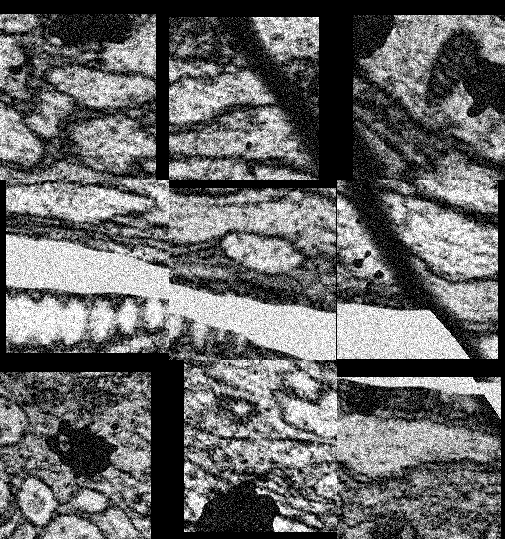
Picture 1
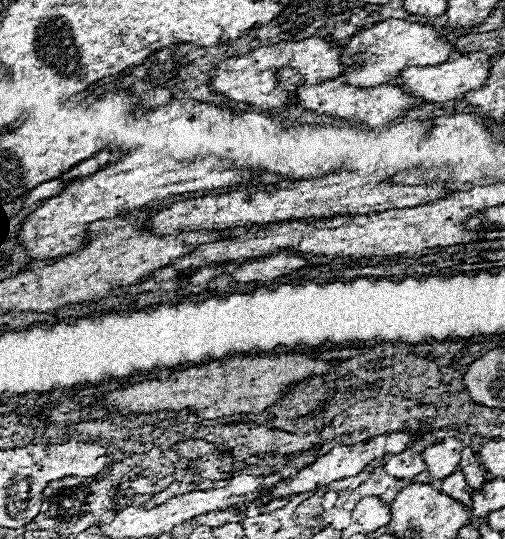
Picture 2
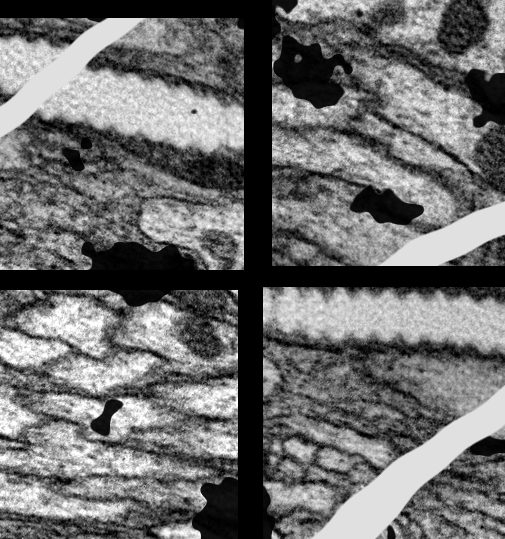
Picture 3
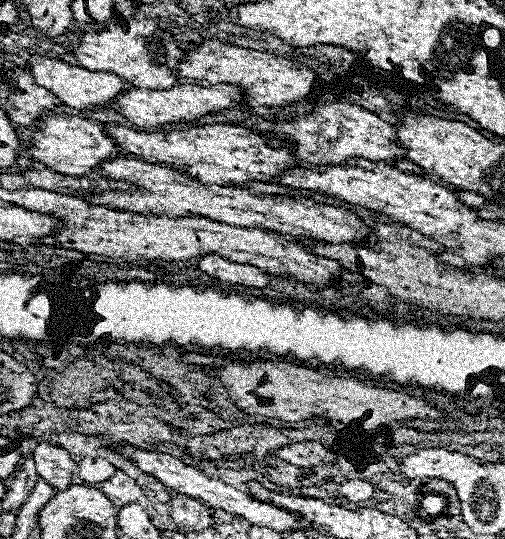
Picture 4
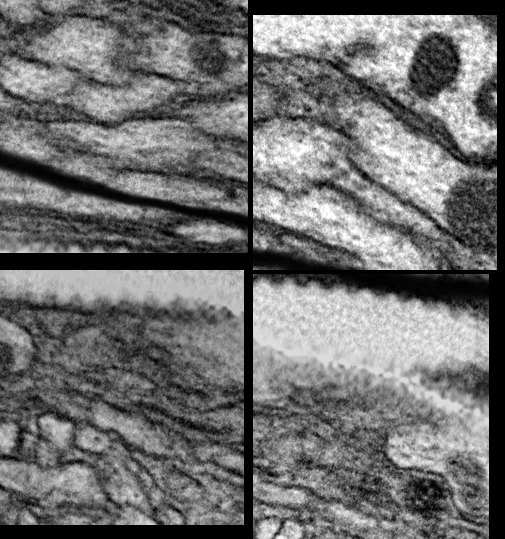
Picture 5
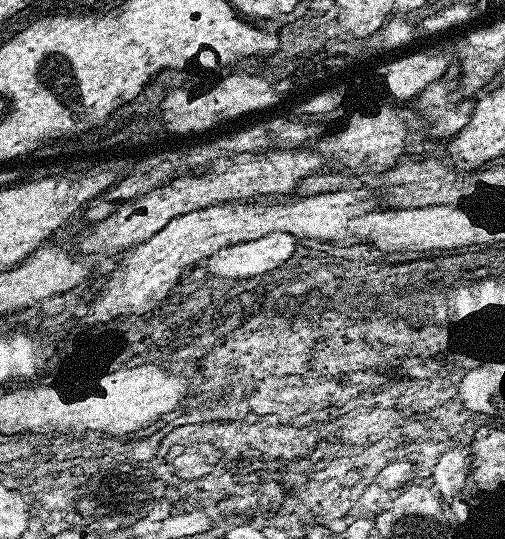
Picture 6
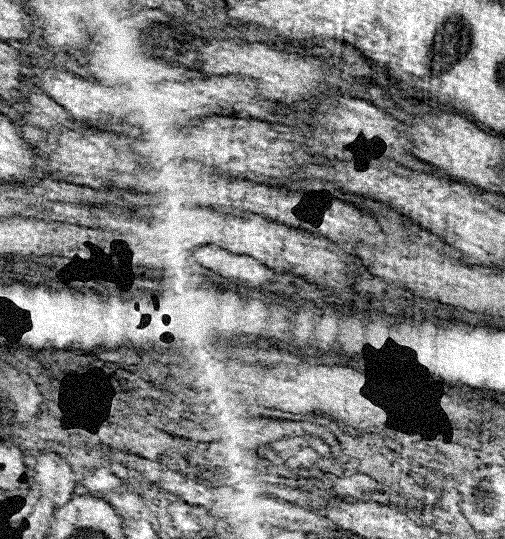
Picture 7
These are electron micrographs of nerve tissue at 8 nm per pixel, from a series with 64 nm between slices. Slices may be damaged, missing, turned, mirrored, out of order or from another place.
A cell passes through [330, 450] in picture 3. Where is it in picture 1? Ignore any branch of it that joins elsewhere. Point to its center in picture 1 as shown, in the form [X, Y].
[86, 500]

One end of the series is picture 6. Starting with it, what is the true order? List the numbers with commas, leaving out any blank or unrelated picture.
6, 1, 7, 4, 2, 5, 3

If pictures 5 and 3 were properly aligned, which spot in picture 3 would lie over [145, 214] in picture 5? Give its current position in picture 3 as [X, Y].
[128, 516]

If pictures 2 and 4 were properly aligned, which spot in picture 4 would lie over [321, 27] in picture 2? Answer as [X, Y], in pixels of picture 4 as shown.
[190, 26]

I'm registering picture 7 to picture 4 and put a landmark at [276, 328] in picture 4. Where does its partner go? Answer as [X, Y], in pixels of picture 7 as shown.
[273, 319]

